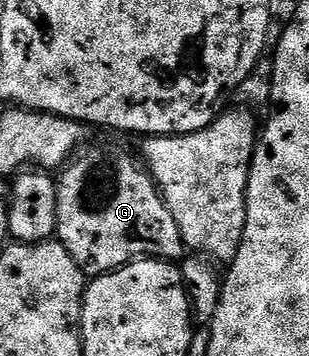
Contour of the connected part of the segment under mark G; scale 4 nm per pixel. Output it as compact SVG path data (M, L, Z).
M87 145L77 148L68 164L59 170L56 187L58 191L58 227L56 228L56 237L66 247L66 251L70 251L74 263L78 263L78 267L84 273L85 278L91 279L100 277L103 273L113 273L116 269L121 269L123 265L128 265L132 261L138 261L145 257L158 257L161 261L179 262L185 256L186 246L182 235L178 231L178 223L174 223L174 215L170 215L170 211L160 194L160 189L156 186L156 180L153 179L151 173L142 164L141 158L137 154L135 157L124 145Z

